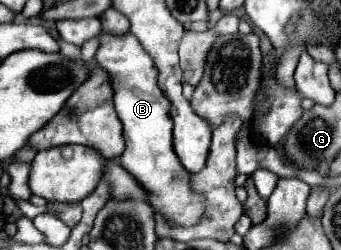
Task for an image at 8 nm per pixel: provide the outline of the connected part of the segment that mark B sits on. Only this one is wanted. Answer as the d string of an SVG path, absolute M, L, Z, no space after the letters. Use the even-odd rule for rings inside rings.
M101 35L101 47L95 55L95 63L105 69L113 79L115 109L123 123L125 151L119 157L139 185L147 191L155 211L159 211L169 223L177 227L195 225L205 211L205 197L191 189L191 173L179 163L173 151L173 119L169 115L169 101L157 87L157 69L141 47L137 37Z

